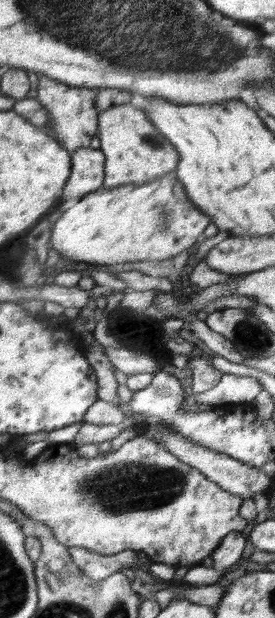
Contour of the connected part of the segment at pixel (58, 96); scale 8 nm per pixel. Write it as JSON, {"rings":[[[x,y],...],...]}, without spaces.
{"rings":[[[39,74],[39,87],[37,100],[43,105],[50,119],[45,126],[49,134],[57,138],[65,150],[76,152],[80,148],[89,148],[89,142],[97,136],[97,116],[99,107],[96,106],[96,94],[101,88],[83,88],[67,85],[52,78],[45,78]]]}

